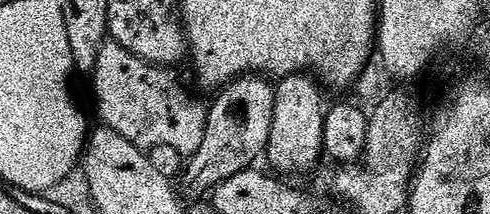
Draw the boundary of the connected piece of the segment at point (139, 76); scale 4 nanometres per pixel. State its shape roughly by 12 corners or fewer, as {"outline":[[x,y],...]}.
{"outline":[[104,41],[100,121],[141,149],[195,153],[206,109],[172,67]]}

